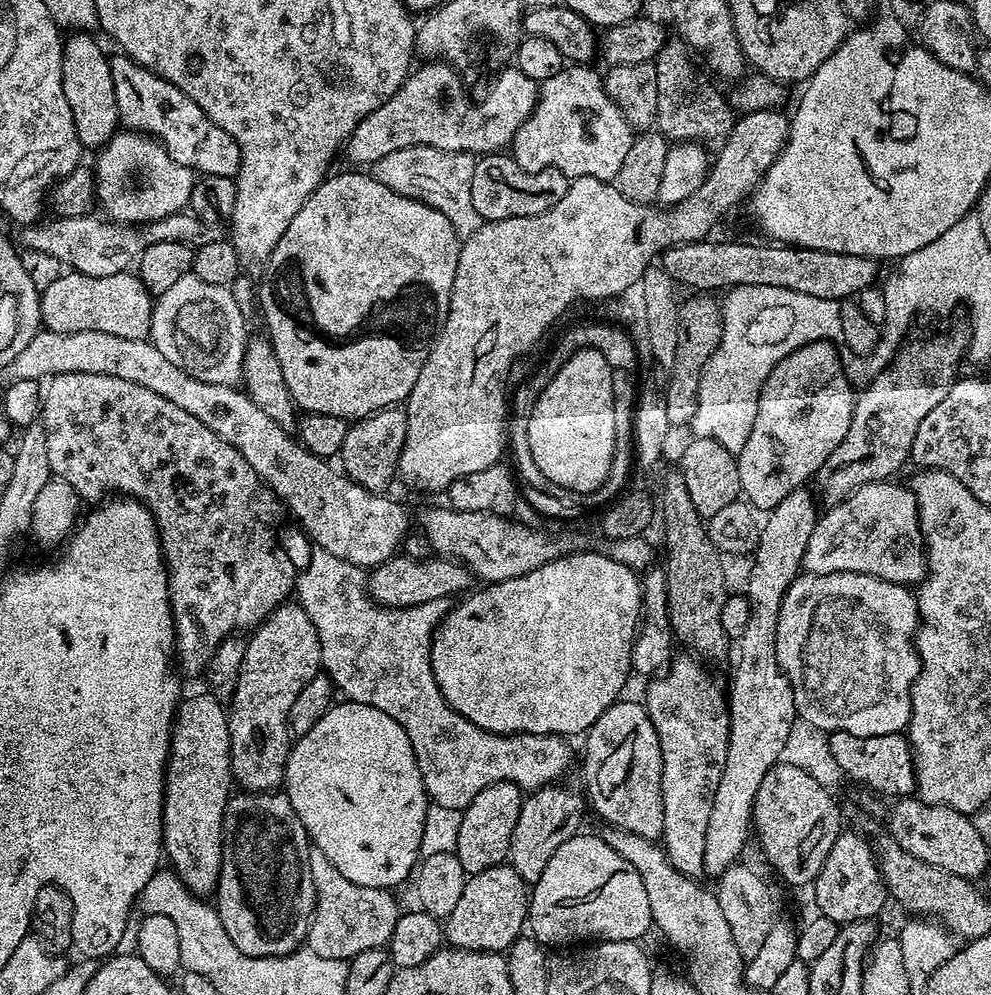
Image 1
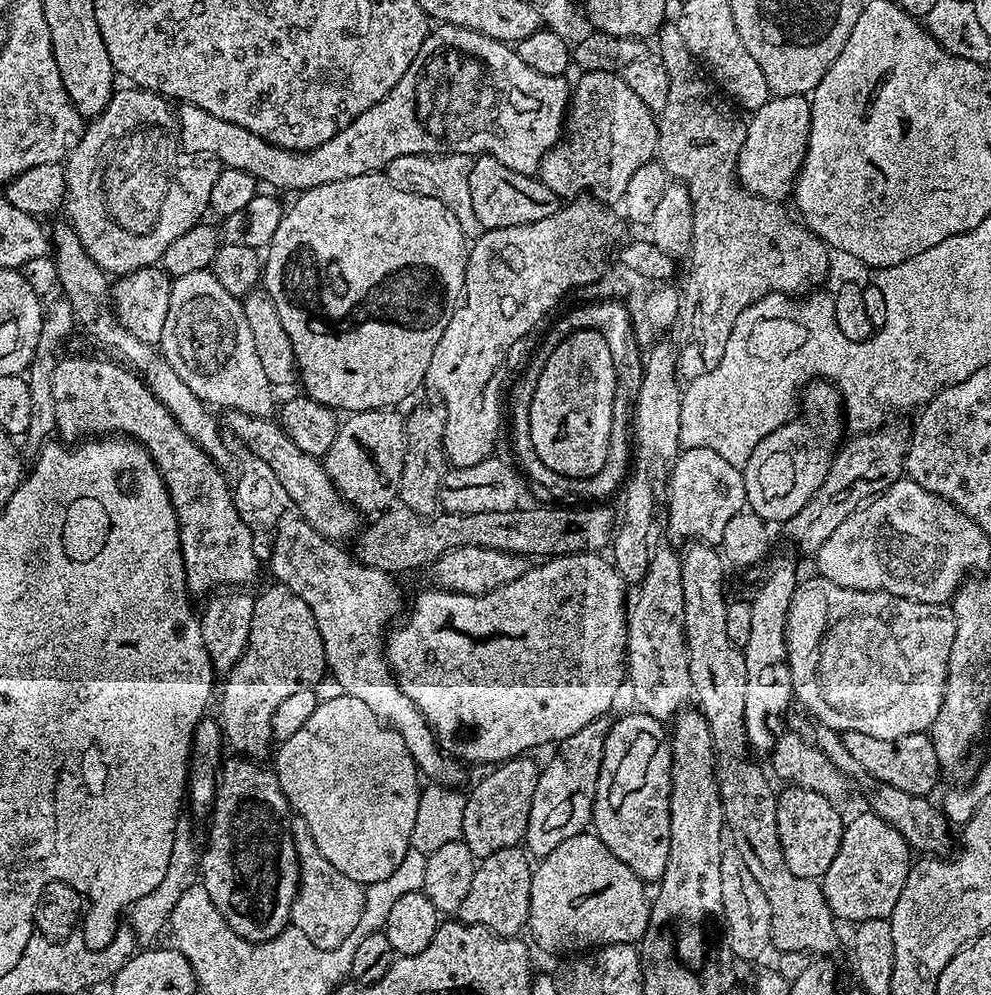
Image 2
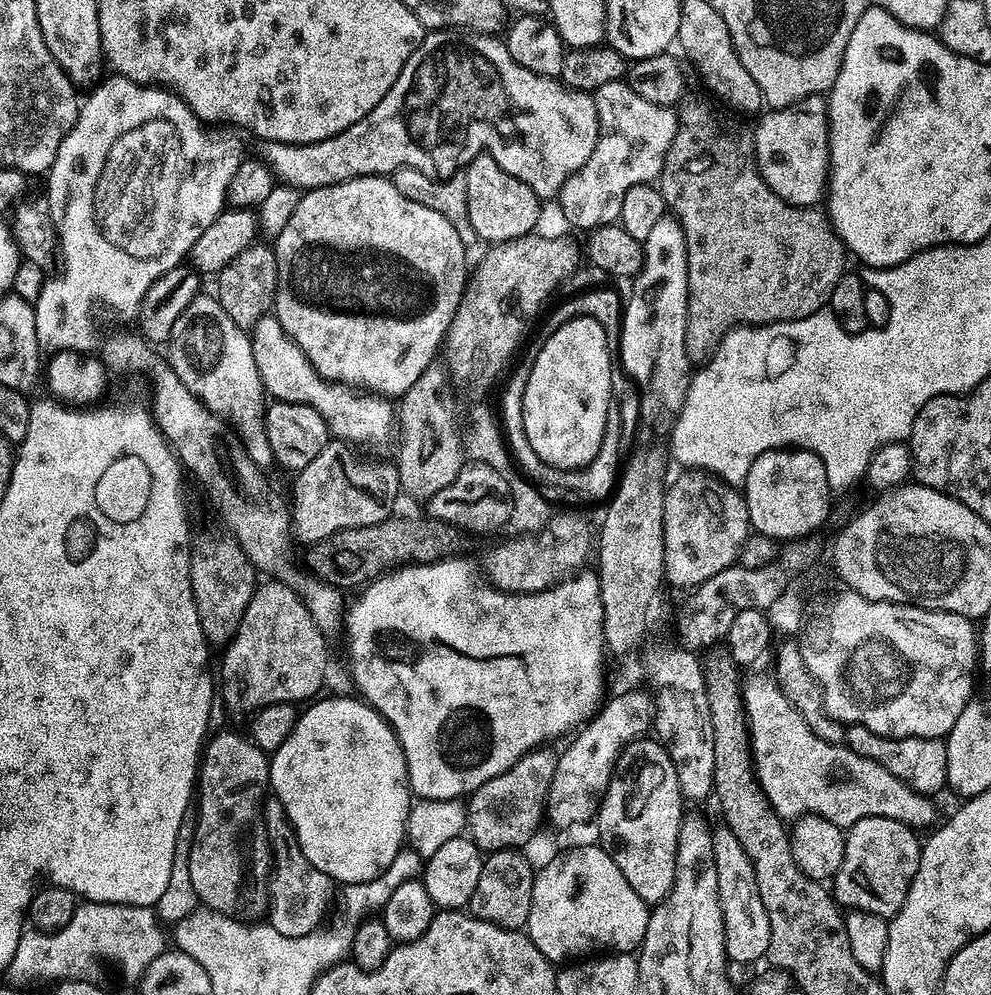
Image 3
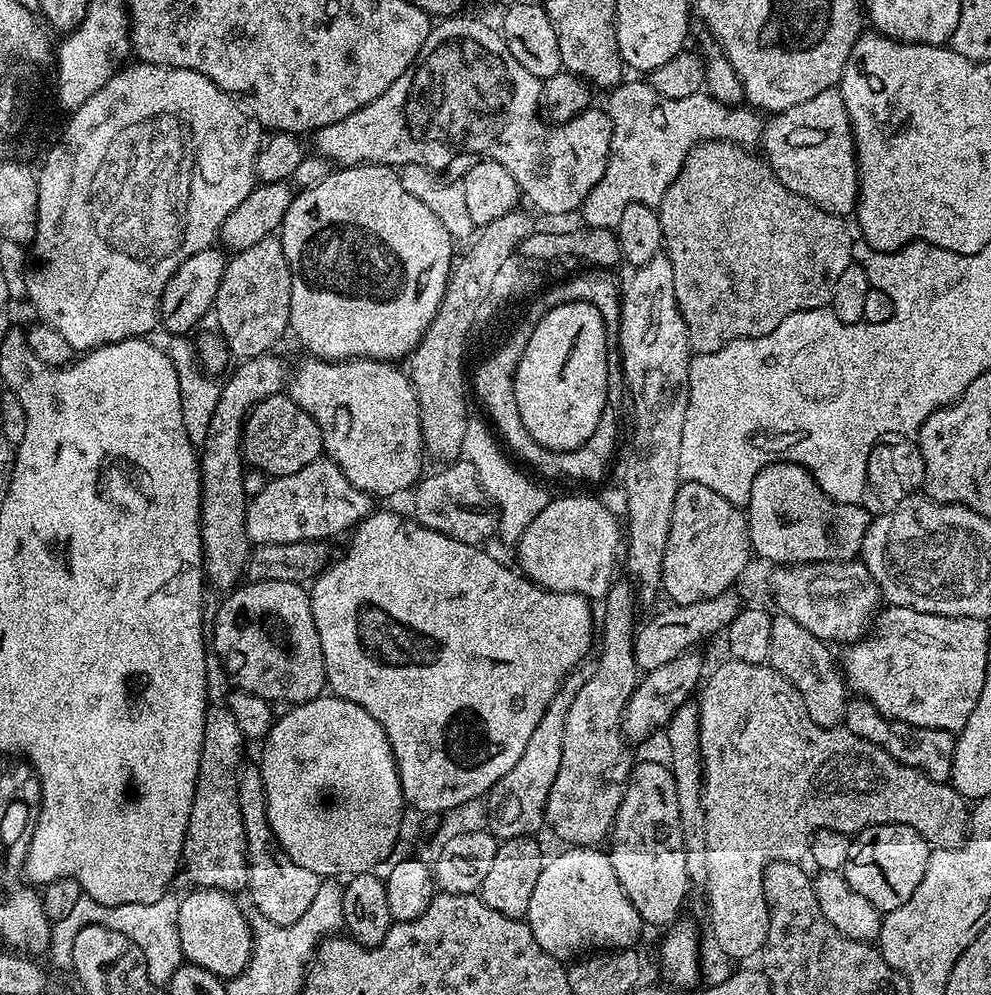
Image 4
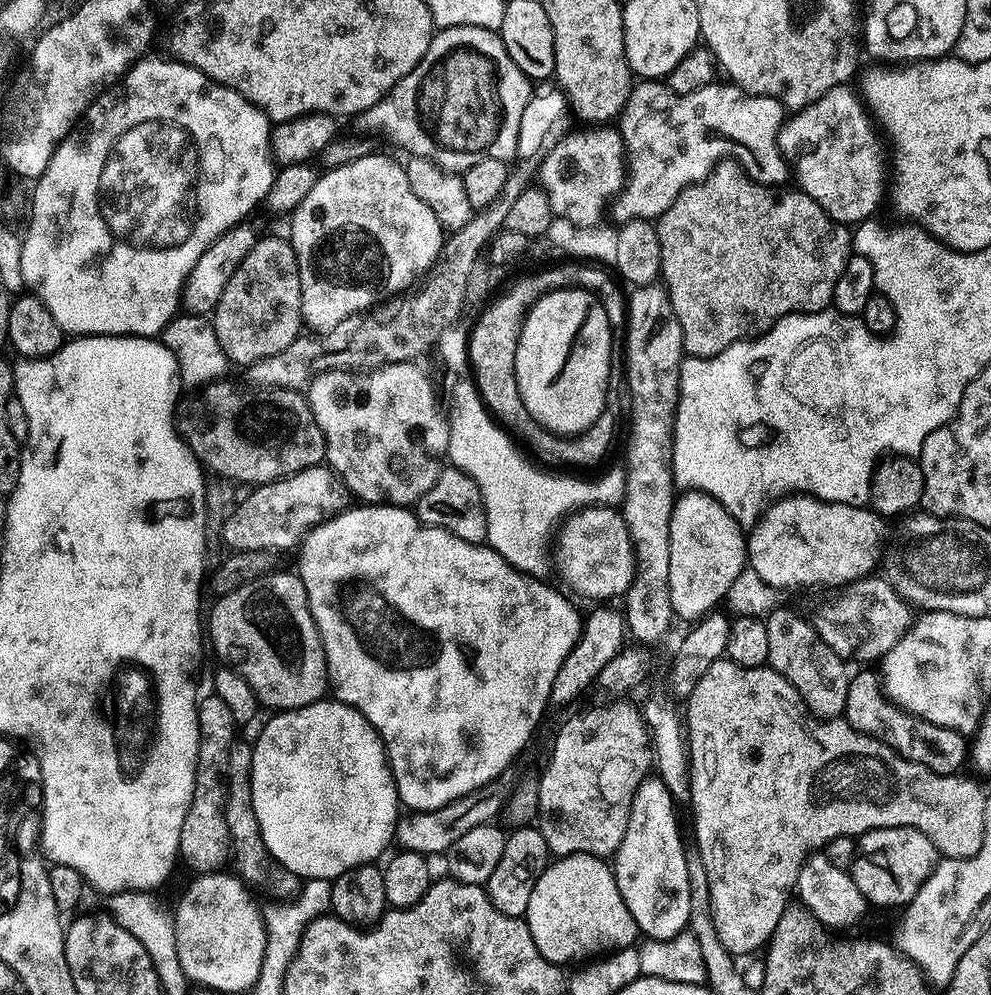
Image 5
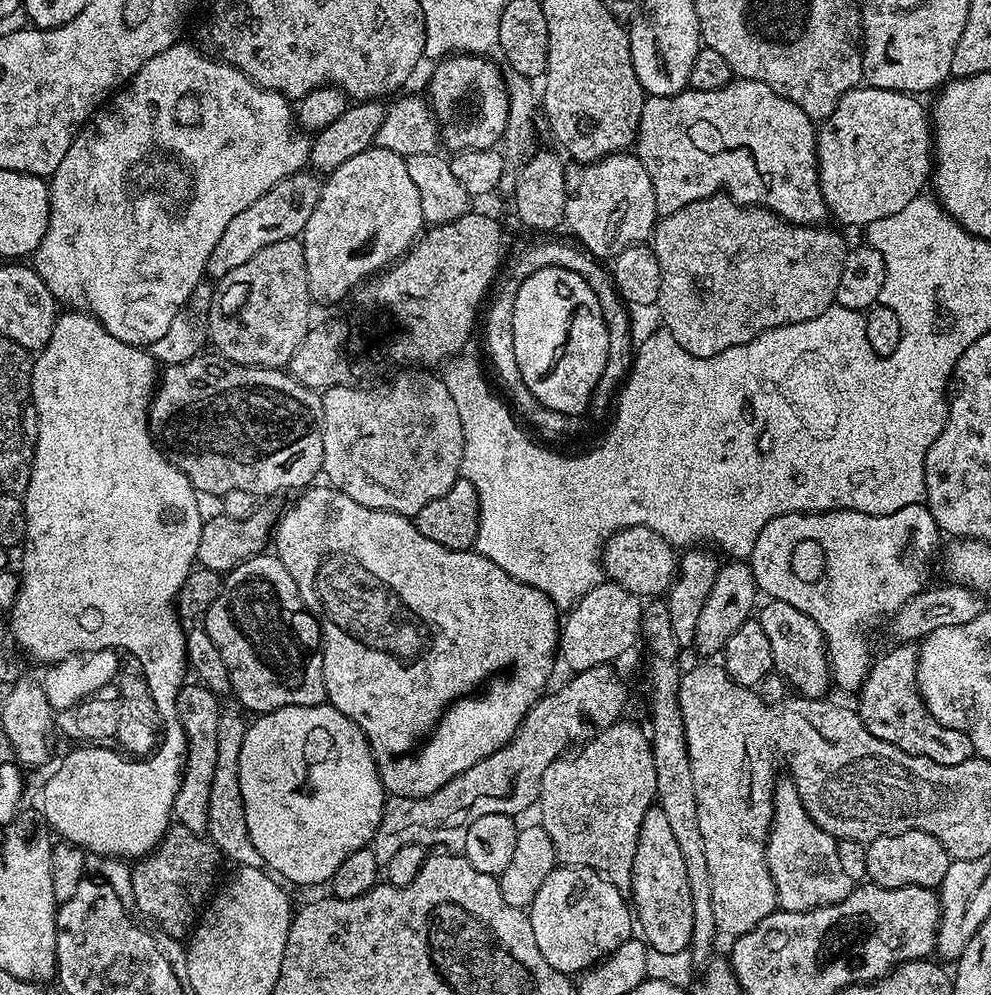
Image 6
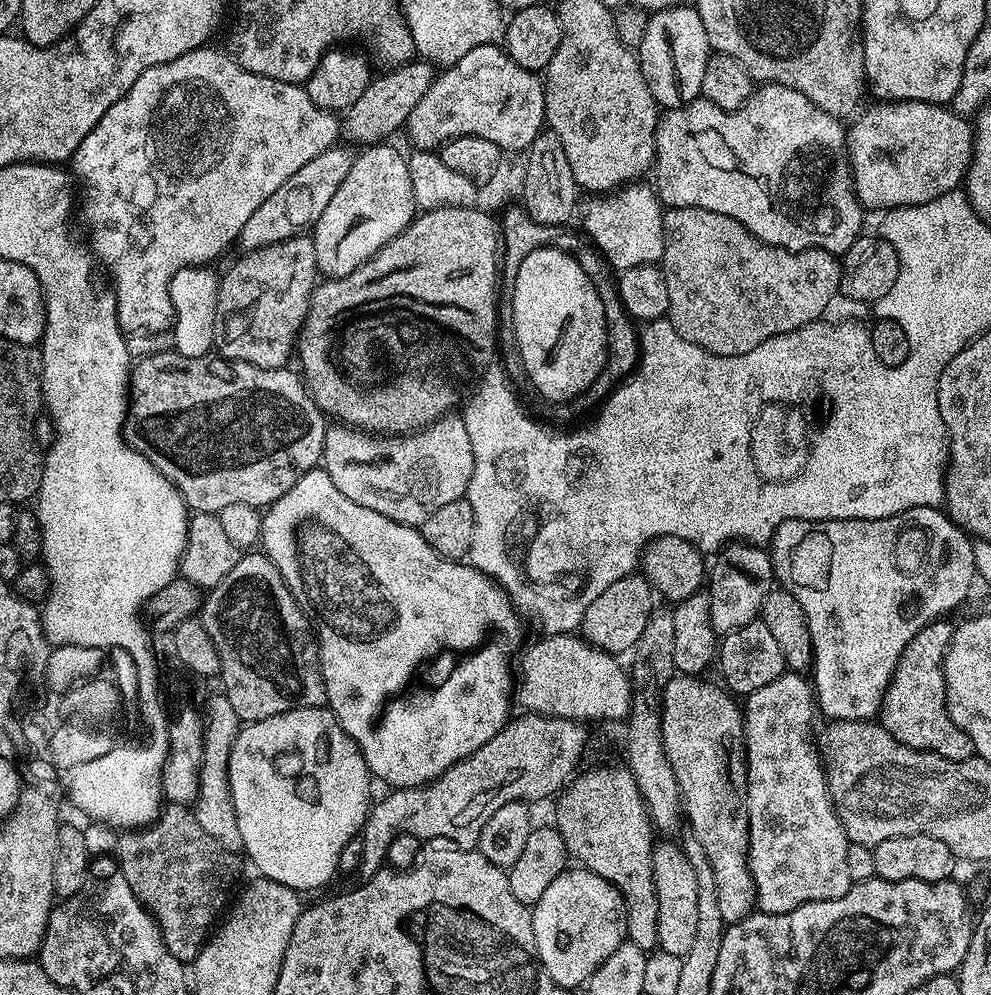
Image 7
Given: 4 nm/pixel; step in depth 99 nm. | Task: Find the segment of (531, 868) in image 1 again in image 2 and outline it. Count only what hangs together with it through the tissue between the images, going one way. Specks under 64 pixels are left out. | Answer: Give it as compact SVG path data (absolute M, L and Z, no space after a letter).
M600 716L594 722L590 722L590 726L582 726L582 730L578 730L578 734L570 734L570 738L559 741L554 748L556 753L549 758L548 765L540 768L538 786L534 786L534 802L530 806L530 818L526 822L526 834L523 839L527 851L533 857L548 856L550 850L562 846L562 842L566 842L566 838L574 838L591 825L592 804L596 800L598 774L602 766L602 750L609 727L608 716Z

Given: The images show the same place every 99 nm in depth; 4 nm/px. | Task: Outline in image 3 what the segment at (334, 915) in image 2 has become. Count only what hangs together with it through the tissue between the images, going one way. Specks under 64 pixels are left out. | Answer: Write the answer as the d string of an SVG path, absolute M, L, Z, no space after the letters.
M268 798L263 801L262 815L264 827L268 830L270 845L270 879L268 882L268 906L266 920L278 930L278 934L303 936L305 932L315 929L321 923L324 911L332 900L334 882L318 870L302 854L292 833L292 826L279 800Z

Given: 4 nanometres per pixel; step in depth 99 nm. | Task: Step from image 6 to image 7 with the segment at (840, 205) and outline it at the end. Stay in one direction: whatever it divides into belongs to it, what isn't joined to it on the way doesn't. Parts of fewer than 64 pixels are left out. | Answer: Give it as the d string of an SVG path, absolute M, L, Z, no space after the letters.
M921 100L876 102L873 105L873 108L865 107L851 121L852 128L850 124L846 132L848 159L854 177L856 196L865 209L891 210L918 206L947 192L955 192L965 183L968 165L972 162L974 139L973 125L965 117L956 115L951 107L927 104Z

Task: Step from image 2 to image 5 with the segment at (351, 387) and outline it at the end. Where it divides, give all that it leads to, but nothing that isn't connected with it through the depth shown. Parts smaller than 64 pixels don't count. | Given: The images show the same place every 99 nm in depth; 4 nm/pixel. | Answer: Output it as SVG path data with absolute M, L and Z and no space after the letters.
M375 154L372 156L359 158L358 161L352 161L346 165L340 165L337 168L327 169L315 182L314 190L302 198L302 202L296 207L295 212L291 213L292 236L290 243L294 254L298 258L298 278L302 282L302 314L304 315L304 324L317 333L328 332L331 328L336 328L343 322L347 316L355 317L363 313L374 304L379 304L389 298L395 297L415 276L423 277L431 269L432 265L440 259L440 250L444 246L446 239L445 229L441 228L438 218L434 218L434 210L410 190L410 178L406 178L406 170L401 161L391 160L388 156Z

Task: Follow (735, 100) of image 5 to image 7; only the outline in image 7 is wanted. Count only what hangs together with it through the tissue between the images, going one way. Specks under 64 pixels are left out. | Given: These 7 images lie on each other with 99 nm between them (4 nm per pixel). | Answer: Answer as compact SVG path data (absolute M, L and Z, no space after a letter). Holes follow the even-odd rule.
M771 82L761 83L753 91L752 97L745 102L744 107L735 108L732 112L722 110L703 98L684 104L681 108L669 108L661 115L660 121L656 124L656 163L654 165L656 180L654 179L654 187L659 195L660 203L668 208L701 208L702 210L714 210L718 214L726 214L737 220L739 224L744 224L746 230L750 230L750 234L754 234L762 242L773 244L775 248L785 248L787 252L805 252L807 248L825 248L827 252L833 254L848 252L850 246L856 241L856 237L861 235L863 228L860 227L864 224L866 212L856 196L852 169L848 159L846 128L845 125L840 124L843 123L837 117L826 114L821 108L814 106L814 102L810 102L810 98L806 98L806 94ZM702 126L716 128L722 134L722 138L726 140L726 148L730 150L730 156L738 156L738 186L724 184L724 180L722 180L724 174L718 174L718 176L716 174L704 174L702 176L702 170L694 168L696 162L694 162L692 154L696 154L694 150L698 150L698 138L692 138L692 136L696 136L698 128L702 128Z

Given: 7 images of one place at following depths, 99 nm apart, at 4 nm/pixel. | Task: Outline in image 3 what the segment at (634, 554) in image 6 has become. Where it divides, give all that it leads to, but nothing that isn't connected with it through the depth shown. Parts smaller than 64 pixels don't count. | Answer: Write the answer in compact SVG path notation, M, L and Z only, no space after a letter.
M557 511L540 531L510 536L509 540L494 545L482 563L492 587L503 592L541 592L581 571L594 552L594 528L576 512Z

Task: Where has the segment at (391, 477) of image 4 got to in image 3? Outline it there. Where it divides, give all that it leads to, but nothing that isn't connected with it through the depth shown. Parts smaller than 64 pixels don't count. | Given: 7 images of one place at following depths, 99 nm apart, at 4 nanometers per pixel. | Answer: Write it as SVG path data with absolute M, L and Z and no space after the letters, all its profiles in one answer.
M274 314L263 316L250 329L254 366L258 366L264 391L273 401L290 400L295 404L309 404L318 410L328 424L328 431L333 437L356 444L384 444L393 439L398 416L391 399L368 390L353 390L347 384L327 380L319 376L302 346L282 330L282 322Z

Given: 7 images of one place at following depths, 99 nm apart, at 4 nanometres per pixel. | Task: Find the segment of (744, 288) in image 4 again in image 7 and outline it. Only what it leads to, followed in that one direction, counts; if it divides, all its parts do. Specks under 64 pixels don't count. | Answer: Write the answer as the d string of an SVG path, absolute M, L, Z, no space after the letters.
M668 208L664 213L664 259L662 271L666 278L666 294L668 295L668 319L673 330L686 342L694 342L702 350L715 356L737 356L754 350L754 346L762 346L766 338L793 332L808 323L819 321L824 311L832 304L832 299L840 292L840 265L841 261L825 248L807 248L805 252L787 252L785 248L775 248L773 244L762 242L744 224L739 224L734 218L726 214L718 214L714 210L701 208Z

